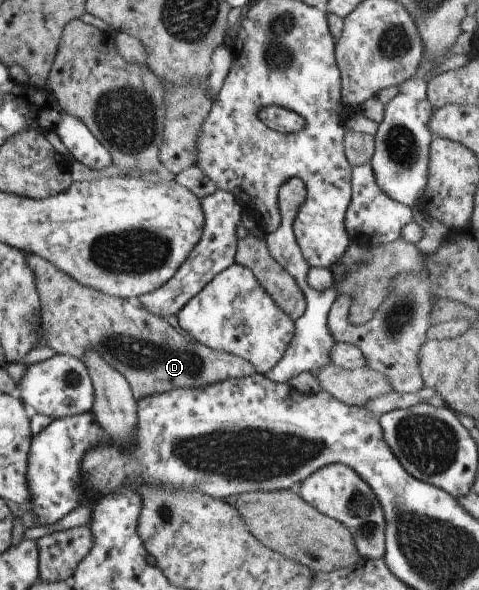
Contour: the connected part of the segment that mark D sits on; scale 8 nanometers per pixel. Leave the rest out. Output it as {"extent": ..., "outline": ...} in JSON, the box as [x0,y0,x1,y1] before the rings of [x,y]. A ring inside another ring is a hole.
{"extent":[24,254,257,399],"outline":[[[27,254],[24,257],[34,274],[34,283],[40,298],[40,318],[47,346],[59,354],[76,356],[83,362],[87,351],[91,349],[99,351],[104,359],[127,379],[136,399],[174,388],[203,388],[215,381],[237,380],[257,373],[248,360],[233,353],[213,350],[190,336],[183,337],[183,334],[169,324],[168,320],[148,313],[132,300],[114,297],[79,284],[72,276],[65,274],[39,255]]]}

